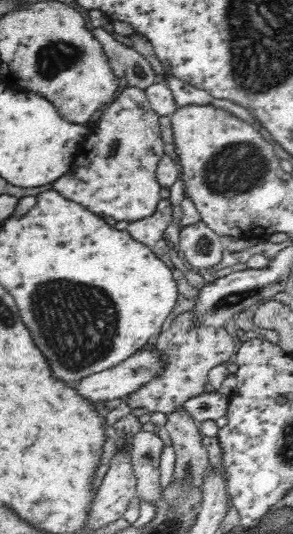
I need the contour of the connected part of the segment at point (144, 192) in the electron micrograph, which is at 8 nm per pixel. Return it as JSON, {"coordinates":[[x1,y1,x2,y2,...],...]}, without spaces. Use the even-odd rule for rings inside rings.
{"coordinates":[[126,86,126,88,121,92,120,97,118,97,118,101,114,102,112,106,108,107,106,111,100,116,98,121,95,121,94,124,91,125,90,132,86,137,84,137,84,145,80,147,82,151,78,151,76,159,76,169,74,169,74,175,72,177,64,177,64,179,60,179,60,183,52,183,54,189,62,192,66,197,70,197,74,201,81,203,82,205,88,205,90,210,94,211,96,209,96,213,98,215,106,215,113,217,116,221,132,221,139,220,148,217,154,213,154,210,157,208,159,199,160,199,160,182,157,180,157,163,161,158,161,155,164,154,164,142,162,142,162,136,160,135,160,128,158,124,159,115,152,109,150,105,150,100,148,100,148,96,146,95,146,90,136,86]]}

